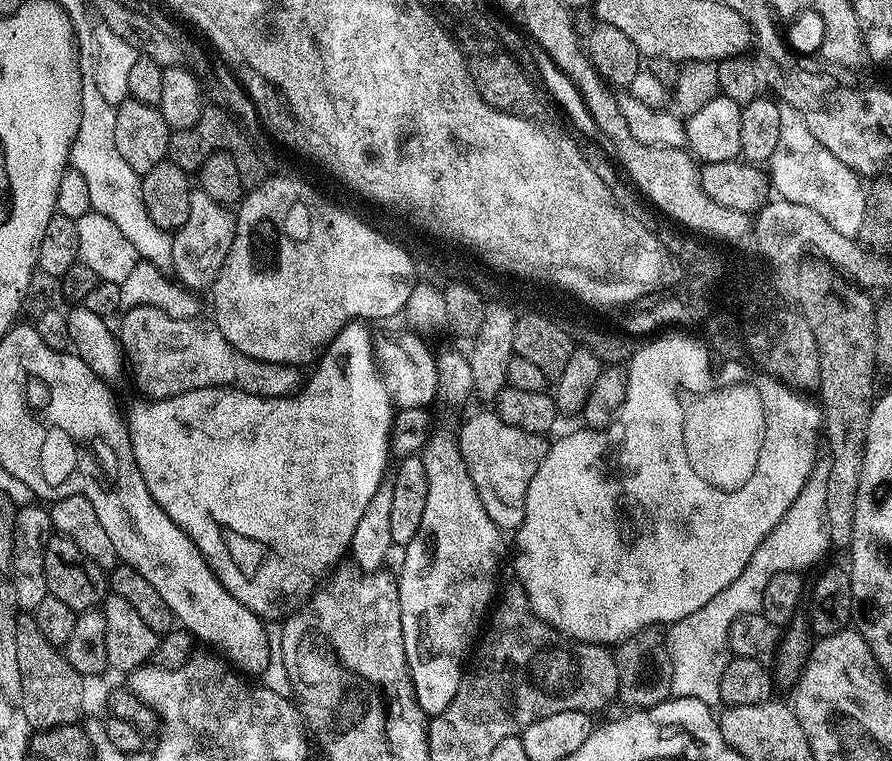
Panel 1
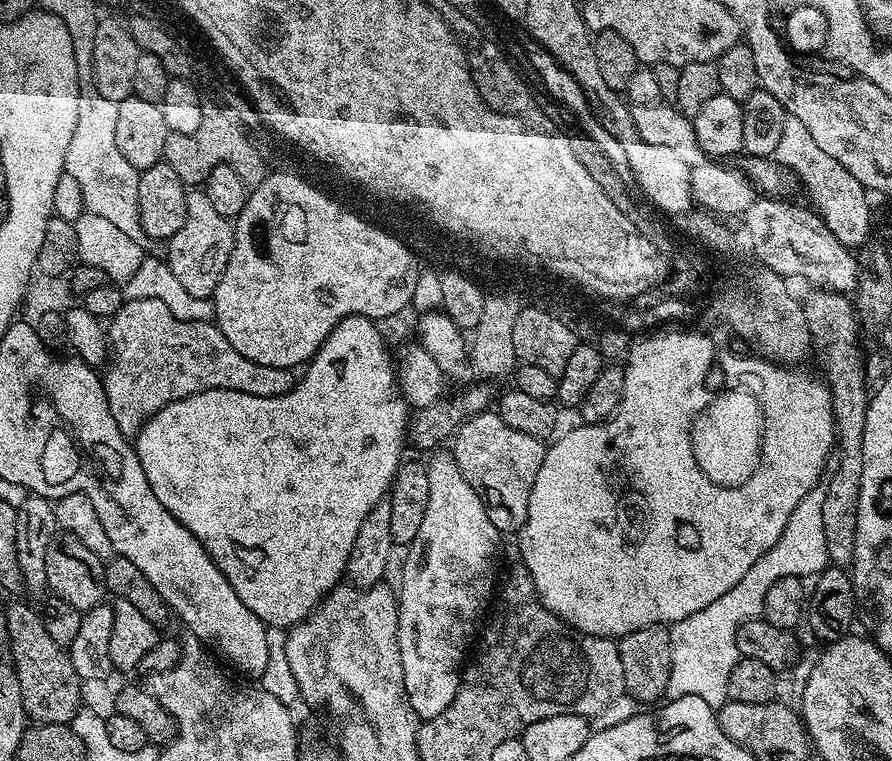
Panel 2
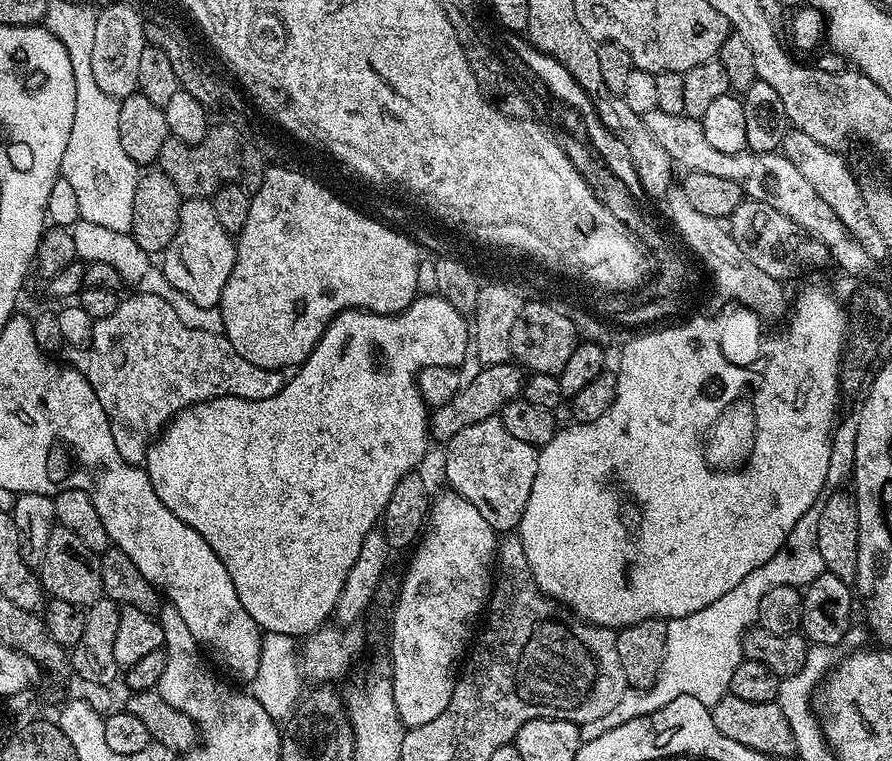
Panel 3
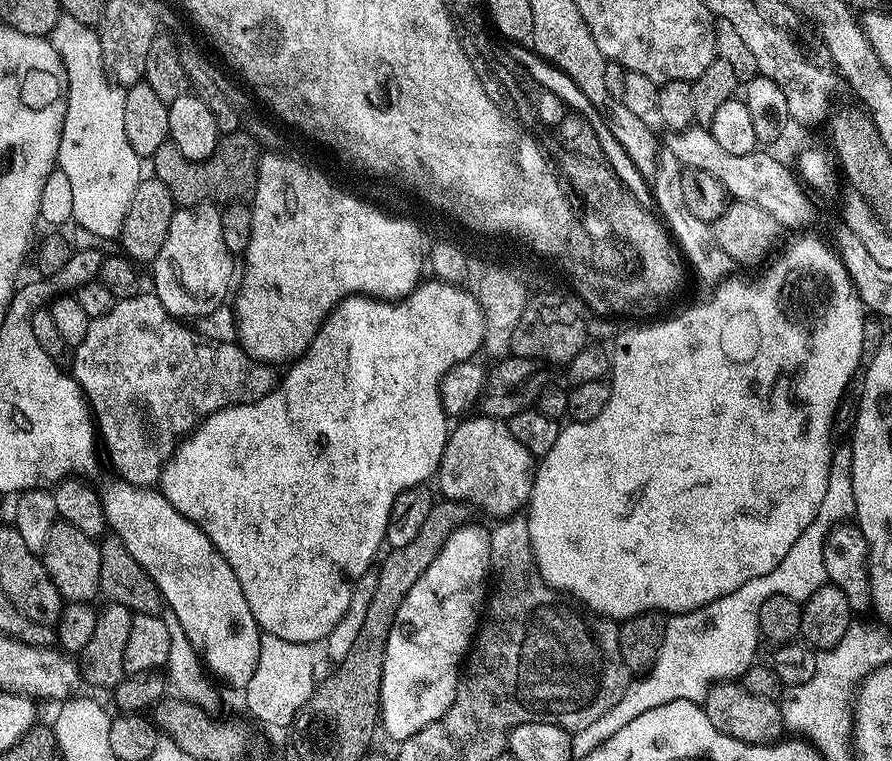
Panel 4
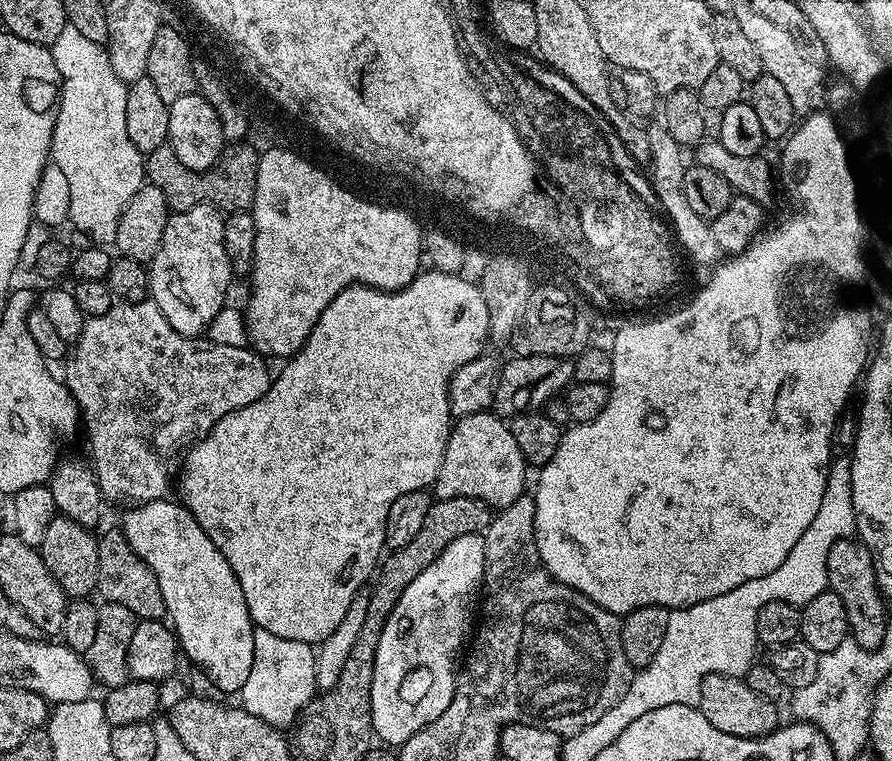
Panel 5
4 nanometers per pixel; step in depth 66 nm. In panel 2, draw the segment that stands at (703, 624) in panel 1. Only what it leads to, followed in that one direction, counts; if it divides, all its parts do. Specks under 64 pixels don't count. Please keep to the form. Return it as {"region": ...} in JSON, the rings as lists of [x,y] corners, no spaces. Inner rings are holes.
{"region":[[[824,482],[817,484],[810,490],[810,494],[806,494],[806,498],[802,498],[802,502],[798,502],[798,506],[794,506],[794,514],[790,514],[790,522],[786,522],[778,542],[774,542],[774,546],[770,546],[770,550],[766,550],[766,554],[762,554],[758,562],[746,570],[738,586],[726,590],[726,594],[710,602],[710,606],[671,625],[672,665],[666,693],[668,700],[697,696],[717,710],[728,703],[730,670],[734,670],[741,658],[736,645],[738,626],[747,620],[763,617],[766,590],[770,590],[778,578],[815,578],[829,567],[826,534],[822,534],[822,502],[826,502]]]}

